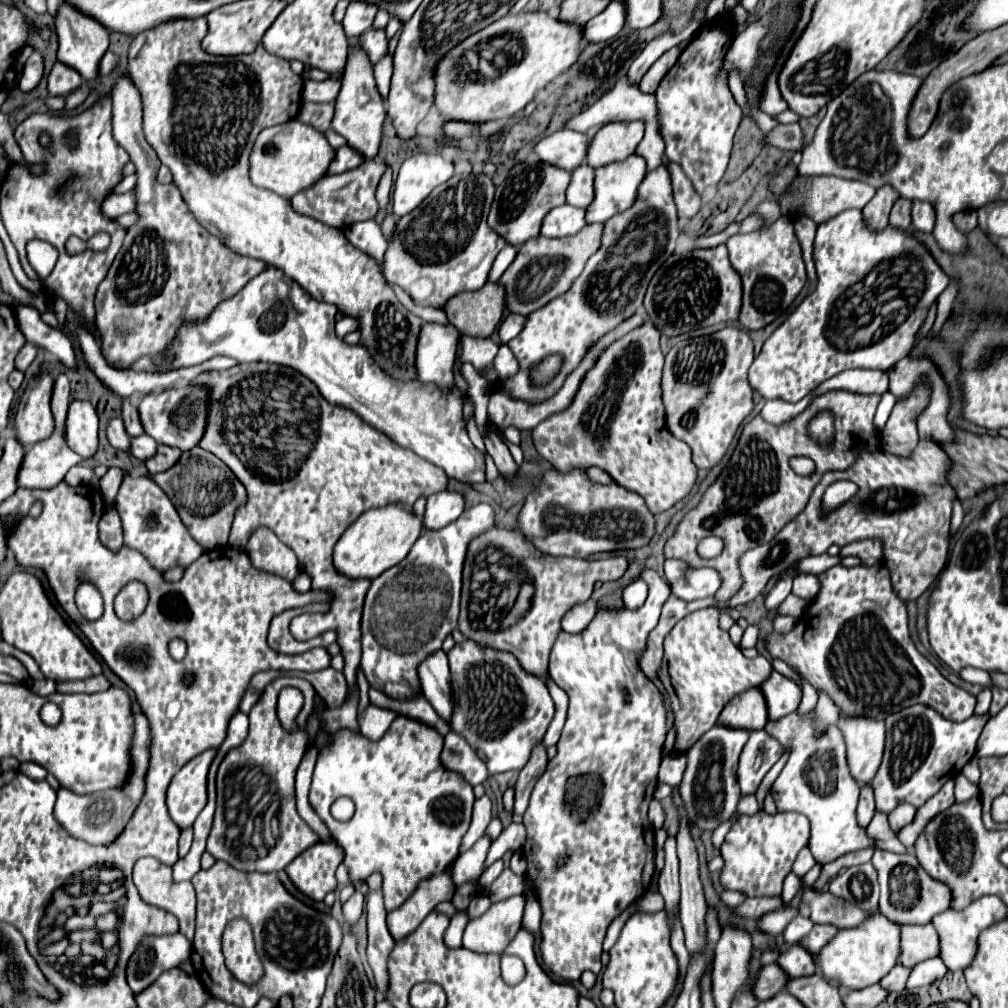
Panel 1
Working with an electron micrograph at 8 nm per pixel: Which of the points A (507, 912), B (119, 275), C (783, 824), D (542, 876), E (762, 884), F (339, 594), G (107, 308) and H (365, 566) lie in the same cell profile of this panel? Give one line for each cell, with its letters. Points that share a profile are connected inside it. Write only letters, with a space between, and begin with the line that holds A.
A
B G
C E
D
F
H

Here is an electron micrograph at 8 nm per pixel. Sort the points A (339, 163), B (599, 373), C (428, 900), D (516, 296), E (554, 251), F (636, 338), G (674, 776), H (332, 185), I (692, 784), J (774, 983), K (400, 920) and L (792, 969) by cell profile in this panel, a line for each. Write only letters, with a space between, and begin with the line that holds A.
A
B F
C K
D E
G
H
I
J
L

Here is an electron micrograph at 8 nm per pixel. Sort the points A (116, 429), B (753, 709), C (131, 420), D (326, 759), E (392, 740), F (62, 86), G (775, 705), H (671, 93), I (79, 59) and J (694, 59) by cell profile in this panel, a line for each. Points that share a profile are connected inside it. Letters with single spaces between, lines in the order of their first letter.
A
B
C
D E
F
G
H J
I

